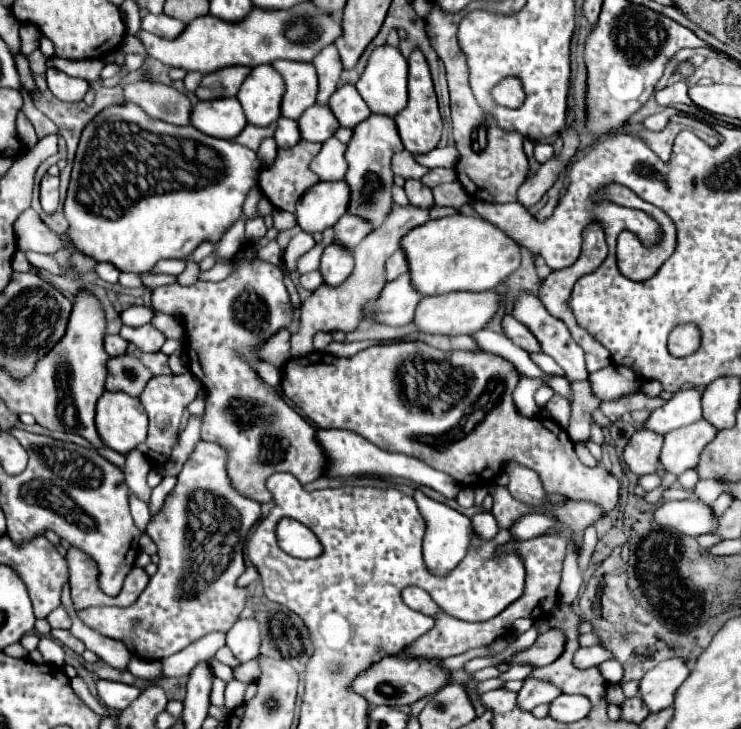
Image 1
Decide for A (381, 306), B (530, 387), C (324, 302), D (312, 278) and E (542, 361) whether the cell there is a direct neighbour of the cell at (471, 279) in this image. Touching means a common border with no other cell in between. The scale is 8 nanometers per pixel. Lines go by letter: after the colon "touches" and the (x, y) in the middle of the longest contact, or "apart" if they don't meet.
A: touches (414, 285)
B: apart
C: touches (410, 230)
D: apart
E: apart

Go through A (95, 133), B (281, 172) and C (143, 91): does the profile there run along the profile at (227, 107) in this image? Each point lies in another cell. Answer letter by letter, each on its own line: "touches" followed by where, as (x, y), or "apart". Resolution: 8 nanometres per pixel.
A: touches (209, 134)
B: apart
C: touches (190, 114)

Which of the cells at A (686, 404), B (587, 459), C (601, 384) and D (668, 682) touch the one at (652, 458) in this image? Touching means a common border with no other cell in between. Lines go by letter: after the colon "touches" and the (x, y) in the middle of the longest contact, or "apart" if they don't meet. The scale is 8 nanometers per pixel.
A: touches (653, 430)
B: apart
C: apart
D: apart

